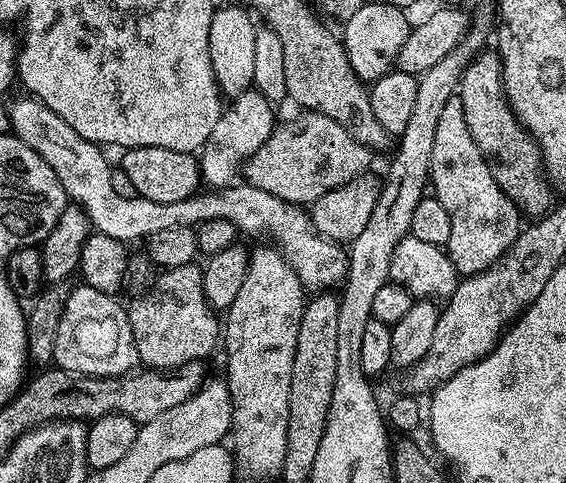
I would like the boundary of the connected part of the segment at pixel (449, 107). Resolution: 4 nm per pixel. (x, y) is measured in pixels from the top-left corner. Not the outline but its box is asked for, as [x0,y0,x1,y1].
[429,97,520,275]

